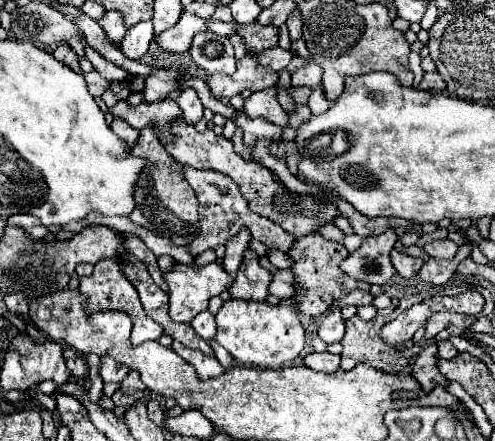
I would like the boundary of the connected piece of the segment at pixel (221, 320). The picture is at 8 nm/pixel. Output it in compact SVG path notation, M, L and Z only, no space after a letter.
M214 296L208 310L216 314L218 322L218 334L214 340L244 366L282 368L284 364L292 364L304 348L304 326L298 314L288 306L270 306L266 302L246 302L234 298L222 306L222 298Z

